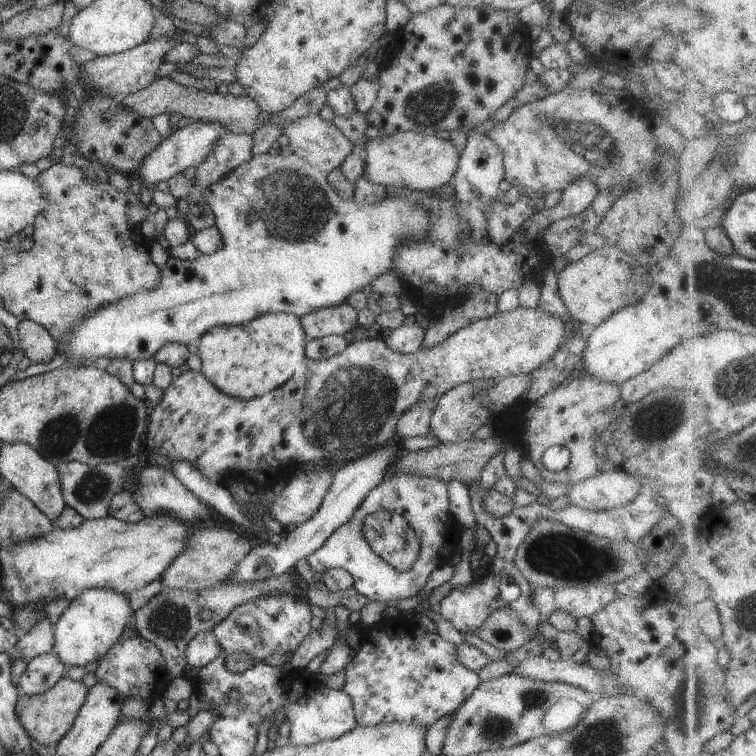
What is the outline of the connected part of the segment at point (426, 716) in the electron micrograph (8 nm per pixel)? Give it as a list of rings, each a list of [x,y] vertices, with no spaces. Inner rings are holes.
[[[384,618],[361,633],[358,649],[344,668],[342,691],[352,700],[360,727],[379,723],[415,722],[427,729],[471,696],[479,676],[459,662],[455,645],[425,631],[408,618]]]

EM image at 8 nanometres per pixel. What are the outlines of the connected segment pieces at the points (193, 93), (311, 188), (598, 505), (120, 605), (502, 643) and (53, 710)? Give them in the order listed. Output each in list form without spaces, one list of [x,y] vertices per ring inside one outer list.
[[[155,77],[155,80],[145,88],[123,96],[119,103],[123,104],[125,110],[133,110],[133,112],[144,117],[177,113],[193,121],[215,122],[215,124],[219,122],[223,128],[227,128],[227,133],[231,134],[253,136],[253,132],[265,122],[258,104],[247,95],[235,97],[218,92],[193,90],[177,84],[169,77]]]
[[[275,149],[266,153],[252,156],[235,167],[220,178],[215,184],[207,186],[203,189],[204,202],[210,207],[214,216],[214,227],[219,231],[222,245],[213,254],[201,254],[193,260],[179,260],[175,257],[167,257],[165,266],[159,269],[159,282],[155,288],[149,290],[139,290],[133,292],[129,296],[123,296],[121,300],[115,300],[113,304],[105,304],[101,308],[97,308],[95,312],[91,312],[89,316],[85,316],[85,320],[79,320],[79,324],[73,324],[73,328],[69,328],[69,332],[63,336],[63,340],[56,340],[57,348],[55,353],[63,353],[67,356],[70,366],[79,366],[82,363],[101,364],[105,360],[111,358],[127,358],[133,360],[147,360],[152,358],[153,354],[161,348],[161,345],[167,342],[175,342],[177,344],[191,344],[195,339],[205,334],[212,326],[215,325],[242,325],[249,322],[252,318],[265,313],[291,313],[295,316],[303,316],[307,312],[317,310],[317,308],[327,308],[333,304],[345,303],[347,297],[352,292],[357,292],[373,279],[381,276],[383,273],[392,272],[393,269],[393,252],[397,250],[397,244],[405,244],[405,240],[413,240],[413,236],[422,237],[429,228],[429,212],[425,212],[423,206],[417,203],[405,200],[405,198],[385,197],[385,200],[377,202],[377,204],[355,204],[353,200],[343,200],[329,183],[327,182],[328,174],[313,168],[311,164],[307,164],[307,160],[297,158],[293,153],[282,156]]]
[[[613,469],[568,485],[564,496],[569,505],[590,511],[611,510],[629,504],[646,486],[648,484],[637,481],[629,473]]]
[[[89,588],[80,592],[68,603],[65,612],[54,617],[52,644],[53,653],[66,668],[83,666],[87,662],[99,660],[119,639],[127,626],[133,608],[129,606],[128,598],[105,588]]]
[[[509,608],[494,610],[473,634],[505,653],[517,650],[533,638]]]
[[[61,676],[47,692],[36,695],[18,695],[15,702],[15,714],[28,737],[41,746],[52,747],[71,728],[87,694],[87,688],[81,680],[70,680]]]

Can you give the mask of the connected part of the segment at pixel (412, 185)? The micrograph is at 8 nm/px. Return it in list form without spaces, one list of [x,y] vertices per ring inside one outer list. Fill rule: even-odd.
[[[397,131],[396,133],[377,136],[365,144],[362,155],[365,180],[381,186],[408,188],[409,190],[437,190],[450,182],[456,171],[460,152],[450,140],[433,136],[423,136],[416,132]]]

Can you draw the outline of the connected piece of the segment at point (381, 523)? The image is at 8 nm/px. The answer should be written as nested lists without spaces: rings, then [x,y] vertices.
[[[386,510],[368,514],[361,528],[371,550],[397,572],[409,570],[417,560],[418,538],[399,514]]]

